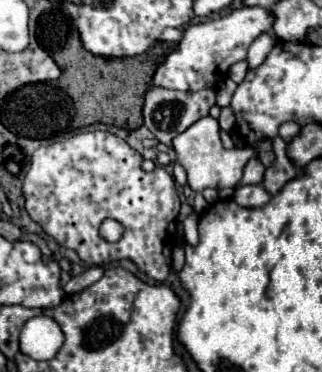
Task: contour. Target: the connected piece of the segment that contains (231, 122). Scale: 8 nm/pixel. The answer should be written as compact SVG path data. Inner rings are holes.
M231 107L221 108L220 116L219 116L219 126L221 129L229 132L235 125L235 116L232 112Z

